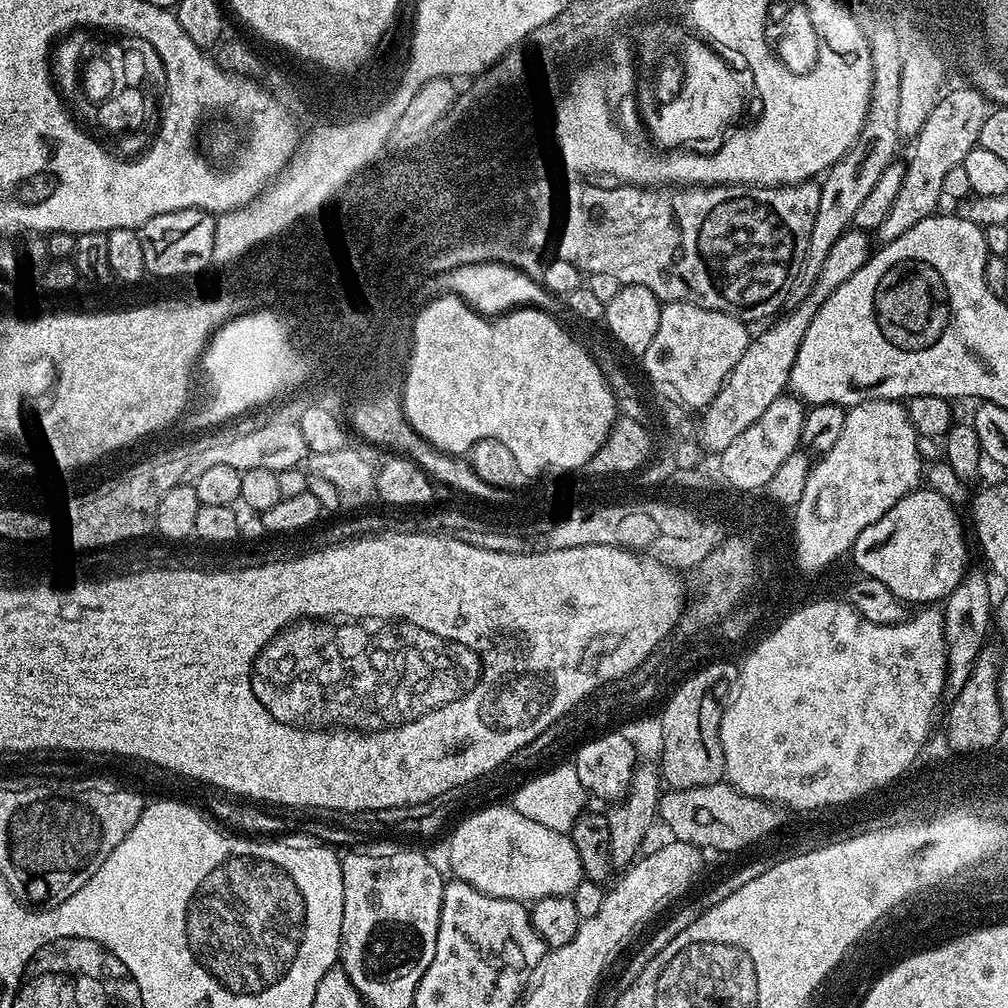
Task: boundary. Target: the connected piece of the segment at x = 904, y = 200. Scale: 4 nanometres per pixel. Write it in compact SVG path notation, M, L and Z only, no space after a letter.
M950 92L941 95L934 110L930 110L930 118L926 118L922 130L915 138L914 147L916 149L912 152L910 162L907 161L904 182L898 196L889 213L886 214L885 220L879 226L878 235L881 236L881 241L896 240L902 234L906 234L906 230L918 226L918 222L933 215L939 209L936 207L939 206L940 200L942 201L944 196L942 182L945 181L946 174L950 170L954 170L954 166L963 164L966 154L970 154L970 150L979 145L982 124L978 124L978 120L974 120L974 116L970 120L966 116L962 116L962 114L972 112L974 104L962 104L962 108L960 108L960 98L964 102L968 102L966 98L974 98L974 96L966 96L966 94L955 96Z

